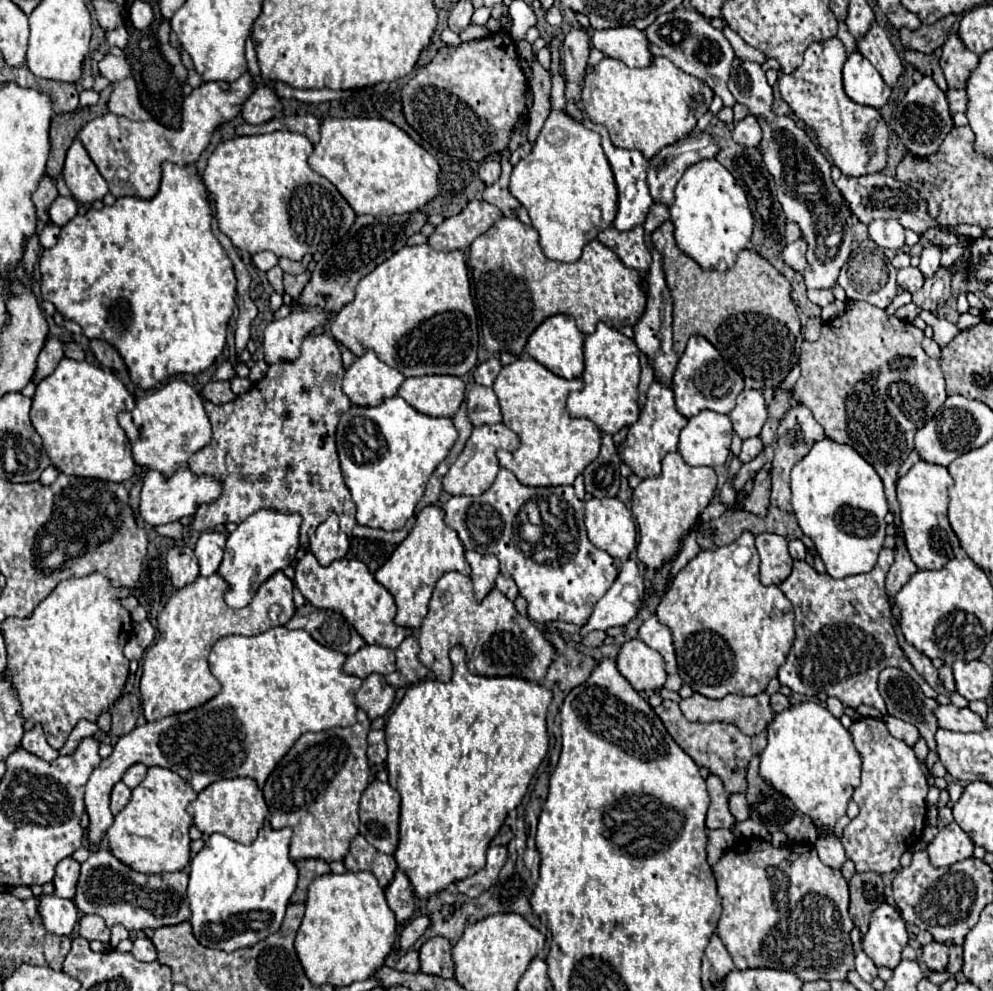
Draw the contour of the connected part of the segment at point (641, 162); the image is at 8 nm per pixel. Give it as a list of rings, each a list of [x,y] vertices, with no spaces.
[[[587,116],[583,120],[583,126],[601,134],[605,156],[607,156],[611,168],[613,168],[613,176],[615,176],[615,182],[617,182],[617,188],[619,188],[619,210],[617,210],[617,218],[615,218],[613,226],[619,232],[627,232],[627,230],[633,230],[635,226],[643,226],[645,218],[649,214],[649,208],[653,206],[653,200],[651,200],[651,194],[649,194],[649,188],[647,188],[647,182],[645,182],[645,170],[649,168],[649,162],[637,150],[623,150],[623,148],[613,146],[611,140],[609,140],[609,134],[605,130],[605,126],[593,124]]]

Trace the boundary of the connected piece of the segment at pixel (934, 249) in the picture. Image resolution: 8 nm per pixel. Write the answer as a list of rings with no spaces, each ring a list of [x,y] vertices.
[[[925,246],[921,252],[921,262],[919,262],[919,270],[923,272],[925,278],[931,278],[937,268],[939,268],[939,258],[941,258],[941,248],[939,246]]]

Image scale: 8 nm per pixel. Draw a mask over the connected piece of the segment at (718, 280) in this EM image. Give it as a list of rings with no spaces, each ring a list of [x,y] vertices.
[[[669,220],[651,234],[651,240],[661,254],[665,282],[673,298],[673,350],[681,356],[689,336],[703,336],[743,374],[745,388],[777,388],[799,362],[803,342],[789,282],[765,258],[747,248],[731,270],[703,270],[677,248]]]

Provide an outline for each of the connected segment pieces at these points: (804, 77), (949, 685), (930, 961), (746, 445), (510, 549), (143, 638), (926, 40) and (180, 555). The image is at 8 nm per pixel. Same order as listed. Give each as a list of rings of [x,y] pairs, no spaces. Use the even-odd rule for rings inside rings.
[[[839,38],[813,42],[803,58],[803,64],[791,74],[779,78],[779,92],[791,106],[793,114],[811,130],[817,132],[819,146],[829,152],[831,162],[843,174],[873,174],[885,170],[889,130],[877,108],[853,102],[843,90],[843,64],[847,60],[845,46]]]
[[[945,664],[943,668],[939,668],[939,680],[943,682],[945,690],[955,692],[955,680],[953,680],[953,672],[951,672],[951,666],[949,664]]]
[[[929,942],[927,946],[923,946],[921,962],[931,972],[943,972],[949,964],[949,948],[945,944],[939,944],[939,942]]]
[[[757,436],[757,438],[747,438],[745,442],[743,442],[743,450],[741,450],[741,454],[739,454],[739,460],[745,464],[745,462],[751,462],[759,452],[763,450],[763,442],[761,442],[761,438]]]
[[[501,470],[495,484],[481,496],[451,496],[445,504],[441,504],[441,508],[445,512],[447,526],[459,534],[465,550],[493,554],[499,560],[501,574],[515,580],[519,594],[527,600],[529,618],[533,622],[545,624],[559,618],[571,624],[585,624],[601,594],[605,594],[605,590],[613,584],[613,578],[617,578],[615,560],[607,552],[595,548],[587,538],[583,524],[585,488],[581,476],[577,476],[569,486],[529,488],[523,486],[509,470]],[[533,496],[549,506],[547,524],[553,524],[547,532],[547,536],[553,536],[553,542],[547,536],[541,540],[547,550],[545,562],[537,562],[533,558],[537,544],[523,550],[523,544],[515,542],[517,534],[513,530],[513,522],[517,520],[523,504]]]
[[[143,620],[139,626],[141,628],[139,628],[139,634],[137,634],[137,642],[139,642],[139,646],[147,648],[147,646],[151,646],[151,642],[155,638],[155,628],[151,626],[149,620]]]
[[[949,14],[941,20],[937,20],[935,24],[921,24],[921,28],[917,30],[909,30],[909,28],[901,28],[901,42],[905,48],[913,48],[925,54],[931,54],[935,48],[943,46],[945,38],[949,36],[951,28],[955,24],[955,16]]]
[[[175,546],[167,554],[167,570],[175,588],[183,588],[199,576],[199,562],[197,556],[189,546]]]

